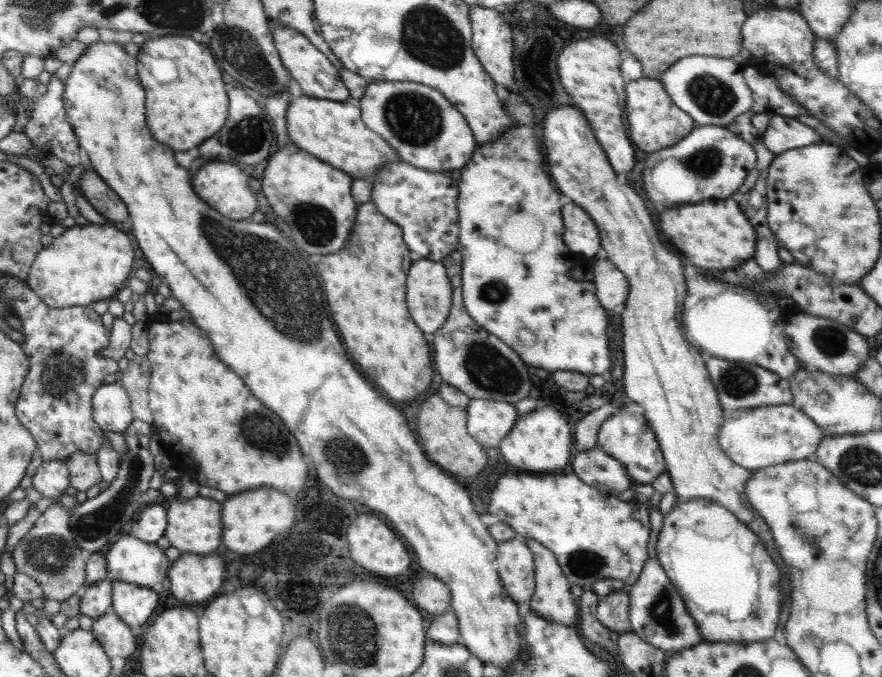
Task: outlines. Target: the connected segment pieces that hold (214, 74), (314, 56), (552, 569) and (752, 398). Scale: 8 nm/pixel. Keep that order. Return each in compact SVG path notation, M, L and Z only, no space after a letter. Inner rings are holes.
M164 36L158 40L146 39L140 48L140 54L148 58L162 58L166 62L174 62L174 68L172 64L162 64L162 76L166 78L162 78L160 82L152 76L150 62L138 60L138 76L142 88L146 90L146 122L158 142L164 142L172 150L180 152L198 146L224 126L228 114L228 96L224 90L222 72L206 46L198 44L191 37Z
M278 22L272 23L271 31L275 48L279 53L284 67L288 70L288 73L290 73L297 92L312 98L329 99L330 101L336 102L345 102L350 98L348 92L328 92L330 86L322 86L322 82L320 82L320 78L318 78L320 74L328 74L328 76L332 76L334 82L336 82L336 80L340 80L339 70L332 66L328 58L320 50L317 50L306 36Z
M526 539L524 543L526 543L528 549L533 553L535 566L535 592L532 598L530 598L530 602L525 606L550 622L559 622L564 626L572 626L578 629L578 607L574 603L570 584L566 577L564 577L555 555L536 540Z
M700 351L700 354L724 409L749 409L793 402L793 391L790 390L789 381L770 370L754 363L728 362L729 359L714 358L714 355L706 354L706 351Z

